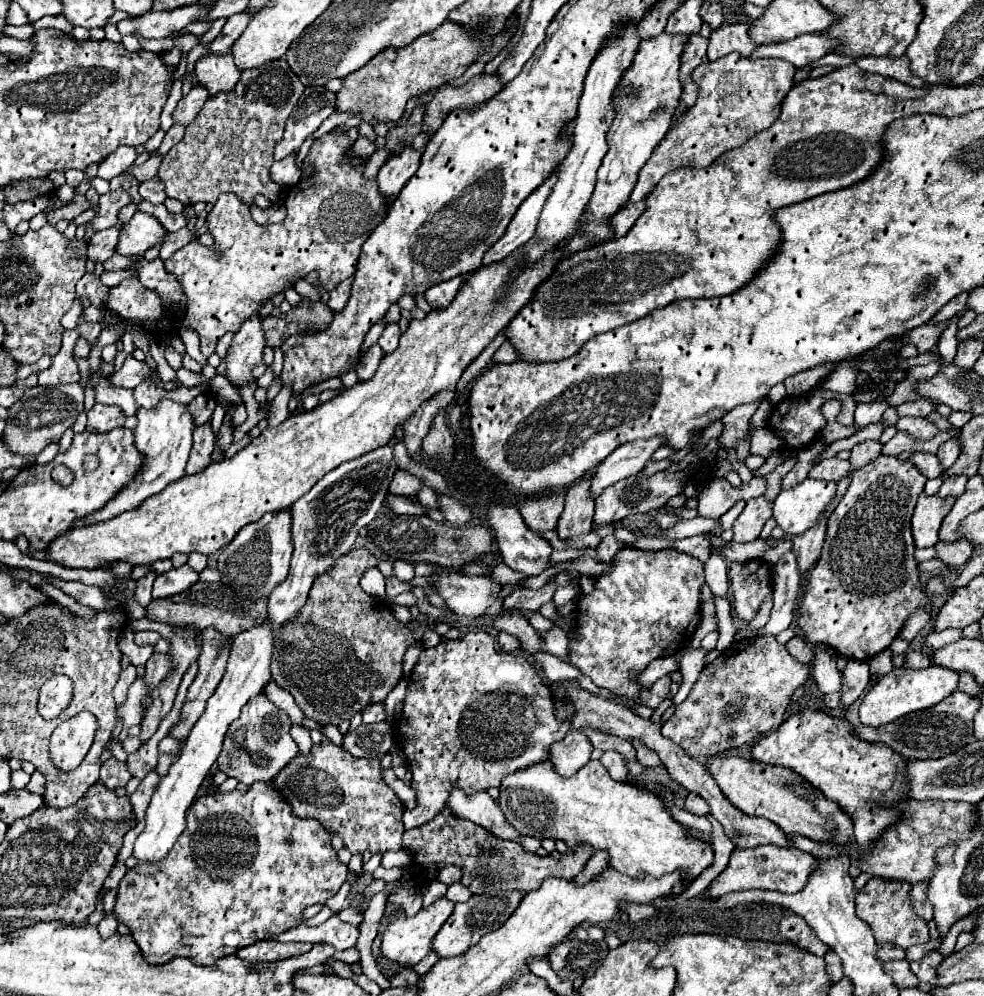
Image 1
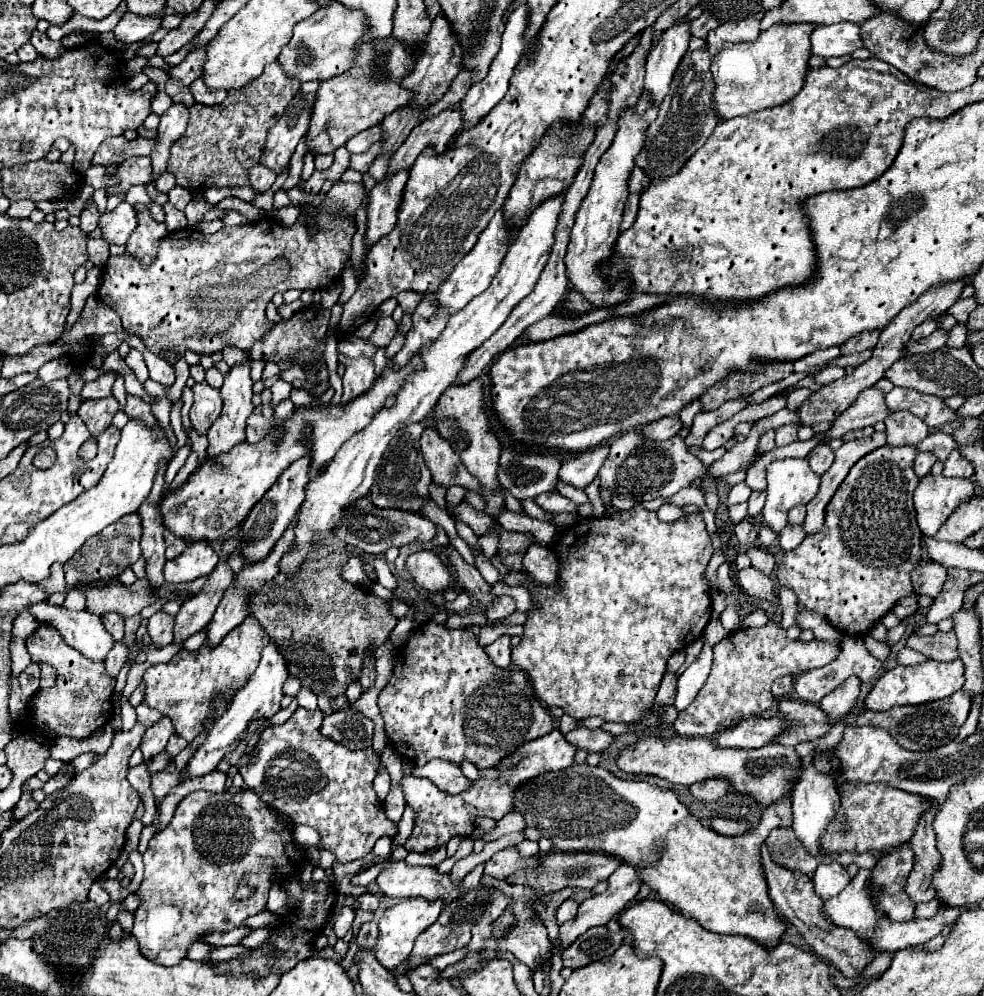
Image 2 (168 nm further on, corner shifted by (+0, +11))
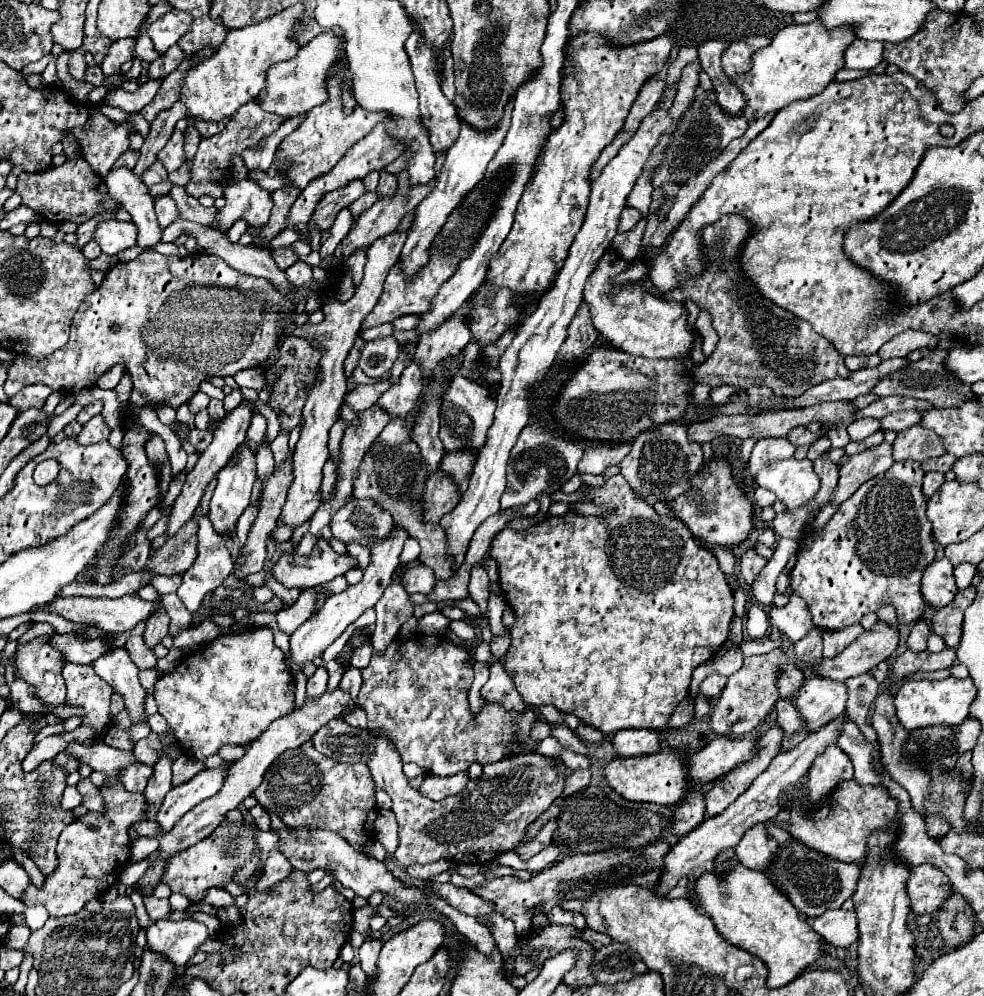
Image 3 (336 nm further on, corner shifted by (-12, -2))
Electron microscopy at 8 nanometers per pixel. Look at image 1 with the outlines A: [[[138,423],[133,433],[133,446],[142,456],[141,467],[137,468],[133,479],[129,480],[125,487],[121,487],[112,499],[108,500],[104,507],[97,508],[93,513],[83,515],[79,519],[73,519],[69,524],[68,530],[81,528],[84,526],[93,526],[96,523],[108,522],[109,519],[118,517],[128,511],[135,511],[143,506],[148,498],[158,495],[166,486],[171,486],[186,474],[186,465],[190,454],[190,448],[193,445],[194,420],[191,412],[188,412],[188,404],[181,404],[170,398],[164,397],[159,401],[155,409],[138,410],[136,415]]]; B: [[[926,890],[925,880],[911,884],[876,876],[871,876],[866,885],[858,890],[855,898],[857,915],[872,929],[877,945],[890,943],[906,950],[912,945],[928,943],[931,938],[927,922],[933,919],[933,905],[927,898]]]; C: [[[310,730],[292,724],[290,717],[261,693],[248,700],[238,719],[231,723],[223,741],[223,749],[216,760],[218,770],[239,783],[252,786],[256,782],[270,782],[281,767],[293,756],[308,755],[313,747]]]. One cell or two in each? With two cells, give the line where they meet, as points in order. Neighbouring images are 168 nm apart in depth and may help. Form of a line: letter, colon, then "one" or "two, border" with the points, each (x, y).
A: one
B: two, border (912, 884), (908, 892), (911, 906), (926, 922)
C: two, border (291, 723), (289, 735), (295, 741), (299, 752)

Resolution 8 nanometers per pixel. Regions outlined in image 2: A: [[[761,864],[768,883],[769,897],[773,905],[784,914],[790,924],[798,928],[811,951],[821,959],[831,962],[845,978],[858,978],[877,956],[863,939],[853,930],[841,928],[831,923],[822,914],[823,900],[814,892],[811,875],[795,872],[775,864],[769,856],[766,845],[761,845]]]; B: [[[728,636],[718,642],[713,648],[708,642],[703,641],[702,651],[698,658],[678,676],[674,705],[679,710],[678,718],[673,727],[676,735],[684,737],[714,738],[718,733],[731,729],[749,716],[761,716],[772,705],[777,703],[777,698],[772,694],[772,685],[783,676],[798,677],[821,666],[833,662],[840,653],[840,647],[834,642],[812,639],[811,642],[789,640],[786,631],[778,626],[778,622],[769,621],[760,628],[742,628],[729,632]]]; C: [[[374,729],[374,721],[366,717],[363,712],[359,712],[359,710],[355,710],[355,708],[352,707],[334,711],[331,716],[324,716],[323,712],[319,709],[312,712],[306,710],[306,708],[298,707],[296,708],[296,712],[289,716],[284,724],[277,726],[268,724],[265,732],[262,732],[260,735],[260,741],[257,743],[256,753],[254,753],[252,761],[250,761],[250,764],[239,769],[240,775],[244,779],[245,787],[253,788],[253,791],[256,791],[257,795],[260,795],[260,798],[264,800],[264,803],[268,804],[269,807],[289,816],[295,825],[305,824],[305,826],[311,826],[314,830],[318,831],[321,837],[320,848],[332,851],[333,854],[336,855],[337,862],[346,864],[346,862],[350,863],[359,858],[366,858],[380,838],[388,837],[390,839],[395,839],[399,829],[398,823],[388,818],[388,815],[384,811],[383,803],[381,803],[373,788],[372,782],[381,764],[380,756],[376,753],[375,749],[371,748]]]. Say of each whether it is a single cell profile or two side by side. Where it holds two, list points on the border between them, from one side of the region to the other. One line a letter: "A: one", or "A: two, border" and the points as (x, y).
A: one
B: two, border (713, 648), (710, 670), (705, 681), (693, 699), (679, 711)
C: two, border (325, 716), (320, 724), (320, 731), (324, 735), (352, 749), (370, 747)

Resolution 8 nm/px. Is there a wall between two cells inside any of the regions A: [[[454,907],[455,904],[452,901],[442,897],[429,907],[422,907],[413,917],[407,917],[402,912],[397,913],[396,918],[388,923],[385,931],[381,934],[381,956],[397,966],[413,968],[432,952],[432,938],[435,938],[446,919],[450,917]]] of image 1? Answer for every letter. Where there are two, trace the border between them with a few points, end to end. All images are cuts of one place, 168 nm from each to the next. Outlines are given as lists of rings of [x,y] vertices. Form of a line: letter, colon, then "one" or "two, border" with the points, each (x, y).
A: one

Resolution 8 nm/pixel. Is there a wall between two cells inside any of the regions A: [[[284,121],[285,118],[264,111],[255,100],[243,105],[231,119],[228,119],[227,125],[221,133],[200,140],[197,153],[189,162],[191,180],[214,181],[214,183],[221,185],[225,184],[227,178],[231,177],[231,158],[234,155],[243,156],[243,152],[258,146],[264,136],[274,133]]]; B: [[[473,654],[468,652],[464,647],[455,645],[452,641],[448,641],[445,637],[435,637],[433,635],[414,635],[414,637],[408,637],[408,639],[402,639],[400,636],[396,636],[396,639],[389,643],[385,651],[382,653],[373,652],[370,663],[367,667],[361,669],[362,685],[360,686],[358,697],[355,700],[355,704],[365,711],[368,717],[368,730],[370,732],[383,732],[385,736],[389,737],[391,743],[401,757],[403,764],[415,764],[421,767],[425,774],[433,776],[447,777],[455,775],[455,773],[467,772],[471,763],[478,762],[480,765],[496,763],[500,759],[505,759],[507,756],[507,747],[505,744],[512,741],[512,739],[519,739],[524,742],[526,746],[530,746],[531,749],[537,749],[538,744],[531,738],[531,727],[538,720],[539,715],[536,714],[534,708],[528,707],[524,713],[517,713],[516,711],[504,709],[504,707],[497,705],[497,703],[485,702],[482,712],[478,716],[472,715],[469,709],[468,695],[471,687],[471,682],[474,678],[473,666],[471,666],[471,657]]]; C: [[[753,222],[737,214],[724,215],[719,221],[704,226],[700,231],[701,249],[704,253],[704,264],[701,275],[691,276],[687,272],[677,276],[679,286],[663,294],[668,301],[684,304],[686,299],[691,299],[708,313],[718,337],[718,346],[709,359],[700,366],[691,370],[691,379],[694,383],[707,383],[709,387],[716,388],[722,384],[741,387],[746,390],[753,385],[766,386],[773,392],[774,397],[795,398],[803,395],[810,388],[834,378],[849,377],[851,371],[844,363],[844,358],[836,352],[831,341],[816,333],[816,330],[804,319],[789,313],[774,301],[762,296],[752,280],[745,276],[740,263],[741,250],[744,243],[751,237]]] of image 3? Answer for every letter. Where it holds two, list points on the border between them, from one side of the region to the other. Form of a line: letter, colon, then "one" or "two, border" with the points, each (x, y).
A: one
B: one
C: one

